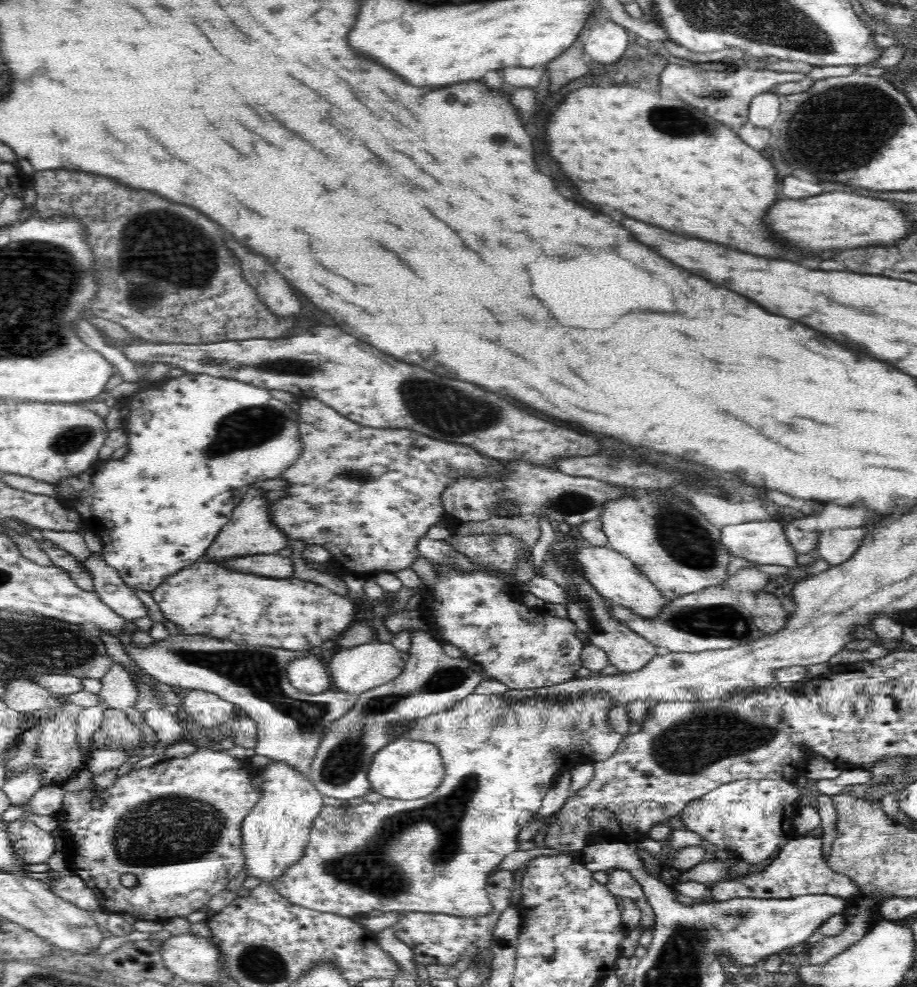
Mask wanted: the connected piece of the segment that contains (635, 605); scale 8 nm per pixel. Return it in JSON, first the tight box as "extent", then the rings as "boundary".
{"extent":[571,543,672,619],"boundary":[[[581,543],[571,557],[581,568],[589,584],[592,584],[602,597],[613,604],[625,606],[642,619],[657,618],[662,608],[666,608],[672,602],[662,596],[660,590],[626,556],[609,546],[591,546]]]}

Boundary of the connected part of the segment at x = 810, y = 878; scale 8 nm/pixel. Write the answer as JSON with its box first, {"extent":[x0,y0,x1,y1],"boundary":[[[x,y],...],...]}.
{"extent":[710,836,859,901],"boundary":[[[797,836],[788,840],[761,872],[742,874],[736,878],[728,876],[725,881],[711,885],[710,892],[717,901],[733,898],[790,899],[811,894],[849,898],[856,894],[859,891],[857,884],[847,876],[830,870],[827,860],[823,857],[822,838]]]}

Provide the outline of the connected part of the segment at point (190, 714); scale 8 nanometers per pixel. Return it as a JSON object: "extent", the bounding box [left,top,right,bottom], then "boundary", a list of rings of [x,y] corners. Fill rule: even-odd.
{"extent":[179,691,235,728],"boundary":[[[191,691],[179,707],[188,719],[208,728],[214,728],[233,717],[235,708],[232,703],[205,691]]]}

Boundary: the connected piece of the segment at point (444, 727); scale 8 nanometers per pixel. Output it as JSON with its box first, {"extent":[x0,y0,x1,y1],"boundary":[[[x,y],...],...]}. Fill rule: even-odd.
{"extent":[269,692,623,917],"boundary":[[[584,692],[580,698],[574,698],[570,702],[565,702],[563,698],[549,700],[549,698],[534,698],[534,700],[505,700],[503,696],[492,694],[486,696],[482,694],[470,694],[460,700],[454,706],[446,710],[434,713],[425,718],[414,720],[404,732],[400,732],[394,739],[421,740],[422,742],[434,743],[439,748],[445,766],[445,775],[440,786],[430,796],[416,800],[402,800],[382,797],[375,803],[364,801],[362,804],[352,806],[344,804],[336,808],[332,805],[324,805],[318,816],[312,821],[310,827],[310,840],[306,845],[302,858],[283,870],[281,877],[270,881],[269,884],[278,894],[287,898],[292,904],[311,908],[320,912],[329,912],[338,916],[359,917],[372,910],[379,910],[384,913],[398,911],[404,912],[425,912],[444,913],[452,916],[472,917],[482,916],[492,912],[493,906],[486,892],[486,882],[490,872],[496,871],[504,856],[508,856],[518,848],[518,835],[524,826],[528,826],[530,816],[540,810],[541,802],[550,792],[550,786],[554,784],[554,776],[558,772],[570,772],[578,764],[595,763],[601,760],[608,760],[614,752],[618,750],[623,735],[614,731],[608,725],[608,710],[617,706],[604,692],[591,694]]]}

